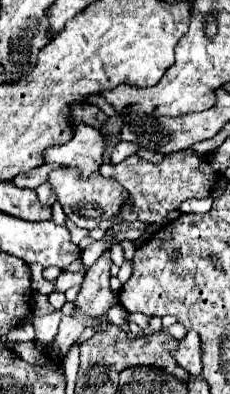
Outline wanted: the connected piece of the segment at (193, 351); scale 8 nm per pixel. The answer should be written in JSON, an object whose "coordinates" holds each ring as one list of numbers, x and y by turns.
{"coordinates":[[187,332,183,340,177,342,177,348,173,352,173,358,179,366,183,366,189,374,199,376,201,374,201,348,199,348,199,336,195,332]]}

